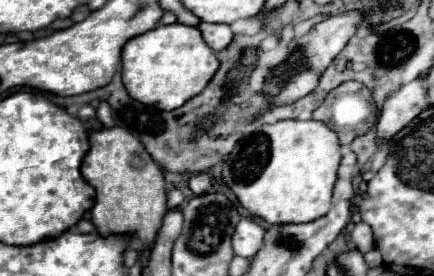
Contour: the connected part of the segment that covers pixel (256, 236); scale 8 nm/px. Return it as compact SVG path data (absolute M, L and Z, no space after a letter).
M242 219L236 225L236 233L232 237L234 253L240 255L240 257L252 257L260 249L262 237L264 237L264 229L258 221Z

